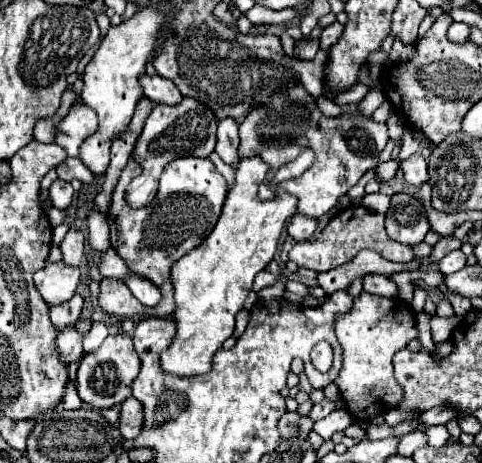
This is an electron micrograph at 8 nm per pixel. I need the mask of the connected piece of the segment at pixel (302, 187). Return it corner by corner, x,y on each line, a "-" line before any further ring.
299,85
279,91
267,105
253,109
239,127
241,155
261,155
273,171
293,161
305,147
315,151
315,163
297,179
283,181
287,193
299,199
299,213
307,217
321,217
333,209
343,195
379,163
379,153
387,145
387,125
371,117
341,113
339,117
325,117
311,101
311,95

